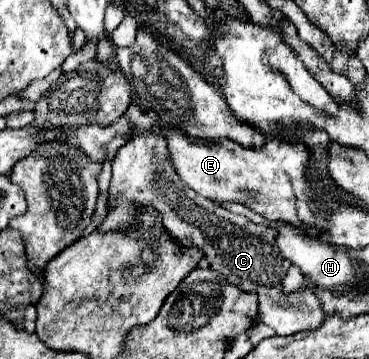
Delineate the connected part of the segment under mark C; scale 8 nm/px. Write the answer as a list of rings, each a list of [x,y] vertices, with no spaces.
[[[160,131],[134,133],[126,145],[122,145],[112,161],[112,181],[110,193],[124,195],[130,201],[138,201],[144,207],[160,213],[164,227],[182,243],[200,249],[210,263],[210,269],[220,273],[228,283],[256,293],[258,297],[258,321],[272,327],[276,335],[294,335],[298,331],[316,329],[326,313],[320,309],[320,299],[312,289],[298,289],[292,293],[282,291],[282,279],[290,263],[280,257],[274,245],[272,231],[268,227],[248,221],[244,215],[236,215],[200,197],[196,191],[184,187],[176,169],[172,169],[172,159],[168,157],[168,141]]]

